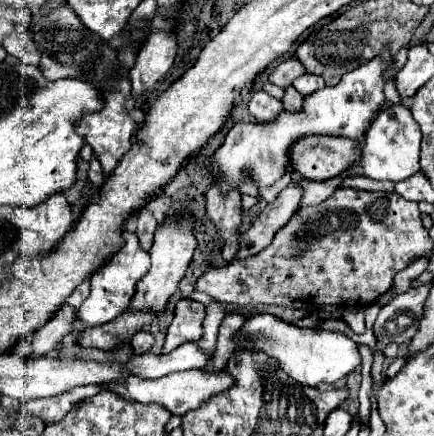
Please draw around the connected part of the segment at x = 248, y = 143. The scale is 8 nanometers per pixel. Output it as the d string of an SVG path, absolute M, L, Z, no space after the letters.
M384 52L380 58L348 72L342 76L338 86L326 86L304 100L304 112L282 112L270 124L236 124L228 134L224 144L212 156L210 174L212 178L224 178L224 192L230 186L238 186L238 182L248 176L256 182L256 186L274 184L284 170L290 170L290 144L302 136L310 134L326 134L326 136L346 136L352 140L362 140L364 130L370 126L376 108L384 100L384 84L382 72L392 64L392 58Z

